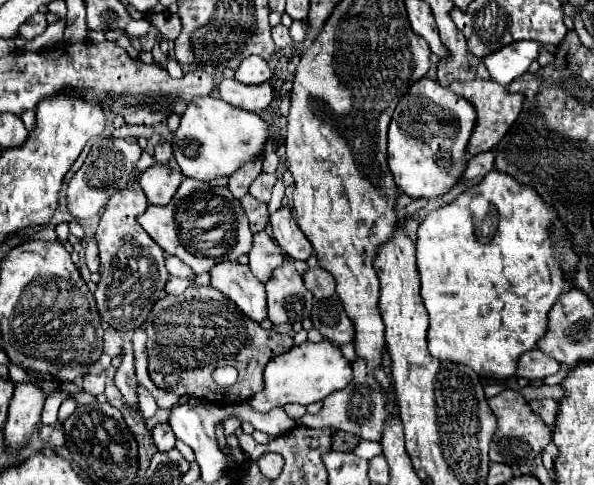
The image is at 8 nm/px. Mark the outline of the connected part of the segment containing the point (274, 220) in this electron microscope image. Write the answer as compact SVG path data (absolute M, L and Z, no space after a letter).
M289 206L279 208L275 214L271 214L271 230L273 230L273 238L279 244L279 248L297 258L297 260L307 260L313 252L309 240L305 238L305 234L299 230L295 218L293 218L293 210Z

